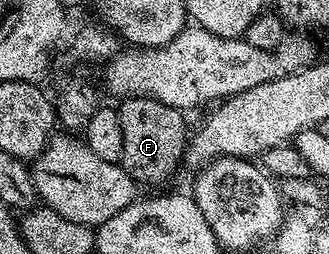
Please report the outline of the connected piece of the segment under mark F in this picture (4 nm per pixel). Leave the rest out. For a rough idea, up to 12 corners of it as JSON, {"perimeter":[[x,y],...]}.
{"perimeter":[[150,96],[120,101],[120,165],[138,185],[182,167],[182,109]]}

